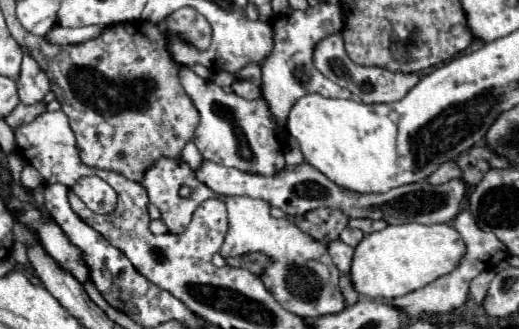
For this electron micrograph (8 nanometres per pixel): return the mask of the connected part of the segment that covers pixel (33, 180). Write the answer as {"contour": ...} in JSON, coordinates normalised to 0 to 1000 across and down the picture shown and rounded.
{"contour":[[[58,502],[46,508],[46,520],[42,520],[42,562],[50,574],[66,574],[66,568],[81,562],[81,538],[73,532],[73,520],[66,508],[58,508]]]}

